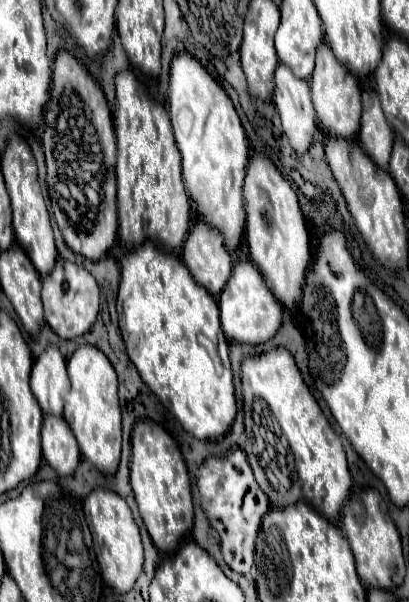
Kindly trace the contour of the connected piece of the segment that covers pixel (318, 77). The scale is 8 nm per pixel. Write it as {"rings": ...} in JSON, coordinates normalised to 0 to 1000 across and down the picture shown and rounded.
{"rings":[[[787,68],[787,75],[778,75],[778,88],[773,88],[773,115],[758,128],[758,148],[763,148],[763,168],[773,178],[773,194],[782,201],[782,211],[797,221],[841,228],[841,231],[861,231],[875,224],[880,214],[880,138],[875,128],[866,128],[812,88],[807,75],[797,75],[797,68]]]}

